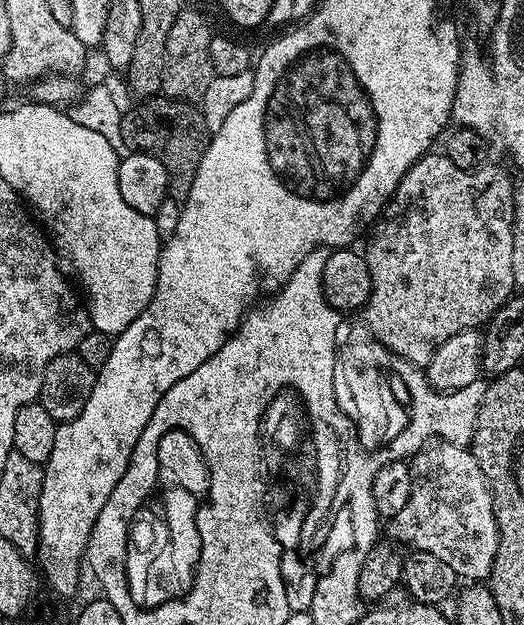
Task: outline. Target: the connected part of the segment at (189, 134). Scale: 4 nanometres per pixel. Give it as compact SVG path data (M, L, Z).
M162 93L136 103L139 104L132 111L122 112L117 126L118 138L123 138L132 152L143 151L157 157L157 161L165 165L168 196L182 201L187 198L189 189L193 189L193 177L197 177L201 157L205 157L209 142L203 112L194 102L169 99Z

